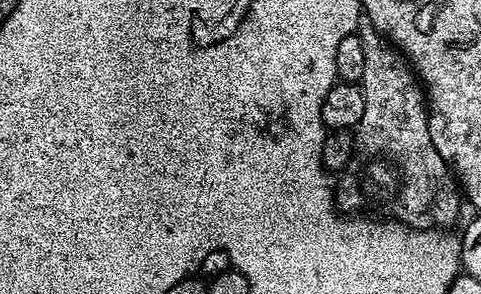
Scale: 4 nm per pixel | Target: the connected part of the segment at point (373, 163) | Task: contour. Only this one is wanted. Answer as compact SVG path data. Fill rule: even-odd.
M364 21L361 22L359 28L358 28L358 34L360 37L360 40L362 41L362 53L364 56L366 56L366 69L362 72L362 77L360 78L360 87L362 90L364 90L364 96L366 97L366 109L364 112L362 112L362 121L360 124L355 127L354 129L354 155L355 158L358 160L360 159L360 187L362 190L364 190L364 195L366 198L369 199L372 203L377 203L378 206L381 207L382 210L385 211L385 216L391 217L395 222L402 223L406 227L413 227L415 231L434 231L437 229L452 229L452 226L456 223L456 218L460 215L460 203L462 204L462 195L461 192L458 190L458 183L457 180L454 178L447 161L445 161L441 155L438 153L438 149L434 149L434 141L430 141L430 125L428 124L428 108L426 106L426 95L425 92L422 90L422 84L413 68L410 66L407 58L393 44L389 43L387 39L384 38L383 35L380 34L379 31L377 31L376 26L373 25L370 22Z

